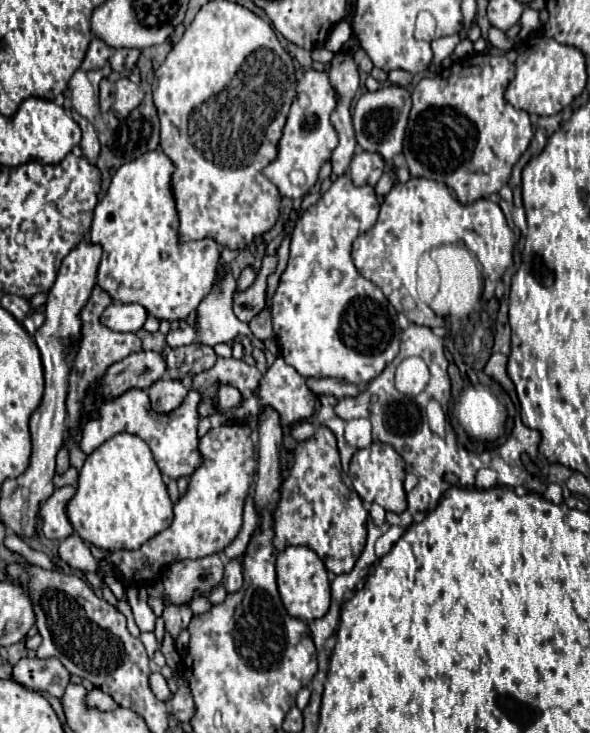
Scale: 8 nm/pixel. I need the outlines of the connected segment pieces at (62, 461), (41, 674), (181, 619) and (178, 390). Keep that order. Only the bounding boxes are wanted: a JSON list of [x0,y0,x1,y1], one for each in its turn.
[[56,445,70,475],[12,657,70,699],[162,603,192,641],[148,379,188,413]]

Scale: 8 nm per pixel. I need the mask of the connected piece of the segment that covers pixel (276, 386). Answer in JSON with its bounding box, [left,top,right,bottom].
[258,355,316,427]

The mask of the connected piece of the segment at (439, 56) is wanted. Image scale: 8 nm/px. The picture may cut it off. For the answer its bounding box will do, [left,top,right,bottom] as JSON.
[430,35,460,71]

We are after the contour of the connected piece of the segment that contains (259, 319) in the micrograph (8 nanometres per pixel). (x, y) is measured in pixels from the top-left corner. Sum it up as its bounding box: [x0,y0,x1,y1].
[250,305,274,341]

